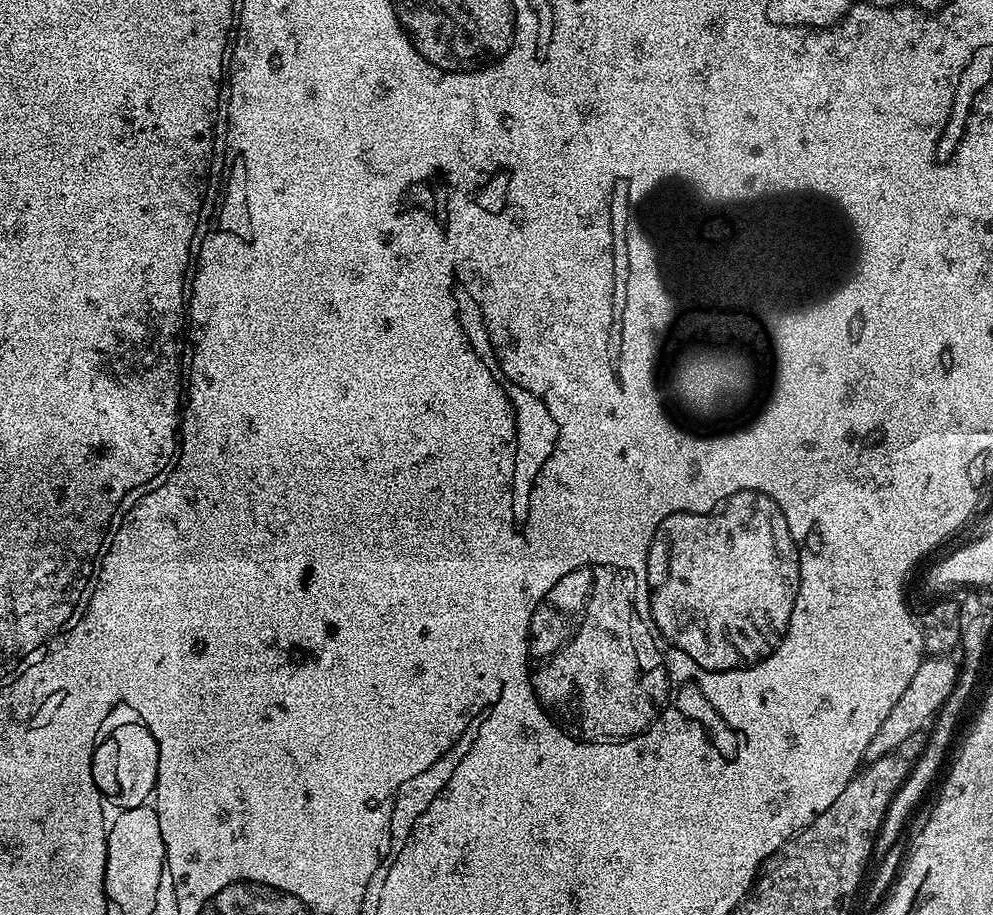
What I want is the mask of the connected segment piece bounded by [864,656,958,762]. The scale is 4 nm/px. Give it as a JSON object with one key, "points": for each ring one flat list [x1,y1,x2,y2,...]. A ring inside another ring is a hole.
{"points":[[928,656,921,660,914,678,910,678,910,686,902,690,902,698,894,702,894,710,890,710,890,714,886,714,886,722,878,726,878,734,874,734,864,760,871,762,895,753,902,746,902,742,906,742,906,738,923,733,936,719,936,713,943,703,950,698,955,688,957,671,957,661,952,661,948,656]]}

